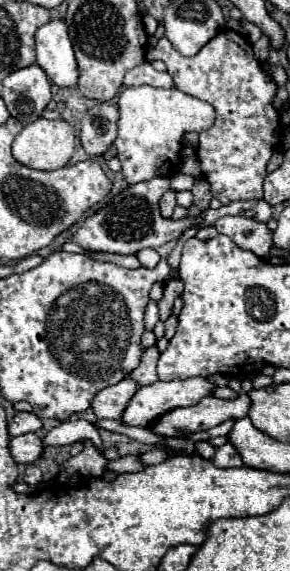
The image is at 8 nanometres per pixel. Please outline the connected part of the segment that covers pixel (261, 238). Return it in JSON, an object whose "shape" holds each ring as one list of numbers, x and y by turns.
{"shape":[[227,215,221,217,215,227,219,233,231,237,241,249,253,251,261,259,269,259,269,253,273,249,273,231,265,223,245,215]]}

